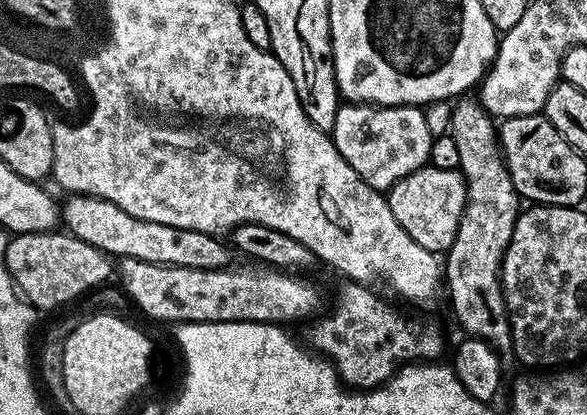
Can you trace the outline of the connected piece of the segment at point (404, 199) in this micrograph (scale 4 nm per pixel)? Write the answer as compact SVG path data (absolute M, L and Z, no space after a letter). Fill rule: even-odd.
M428 165L394 183L386 196L389 209L393 209L393 217L397 217L397 225L401 225L417 245L436 253L446 253L451 248L467 200L467 182L462 171Z

